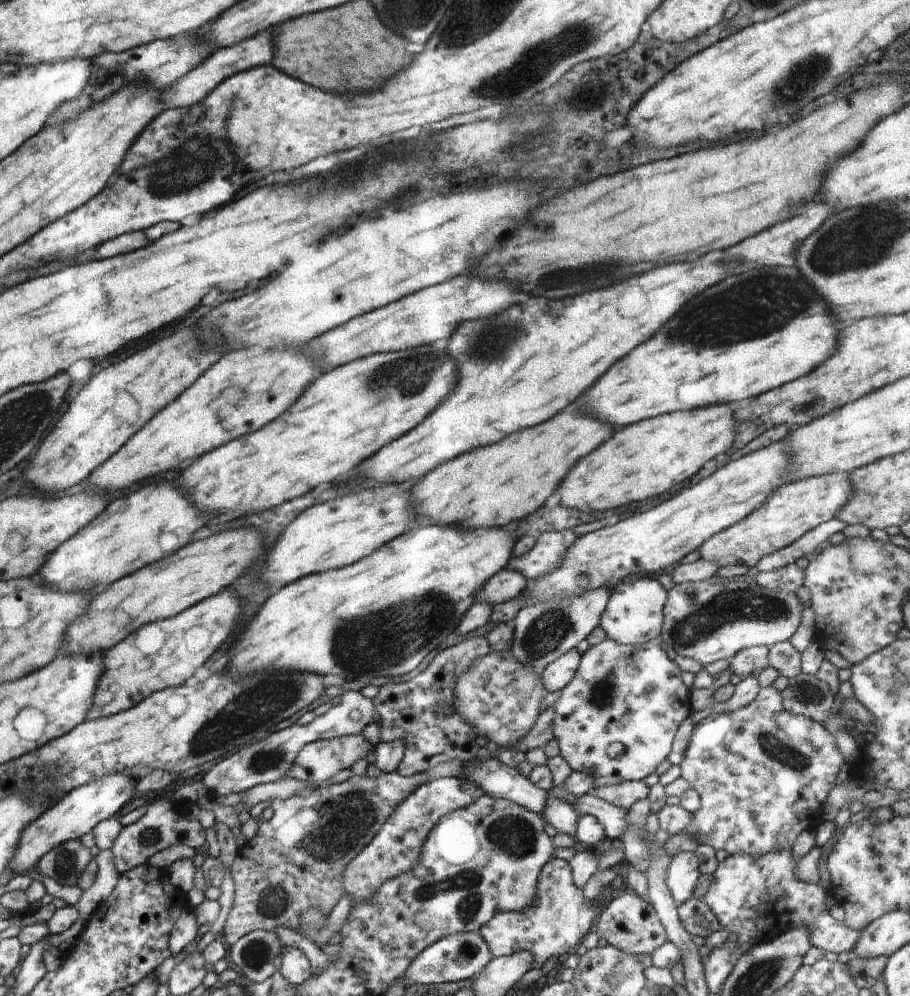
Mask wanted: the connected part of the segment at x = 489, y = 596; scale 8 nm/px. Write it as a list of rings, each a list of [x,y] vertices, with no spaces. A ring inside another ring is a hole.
[[[504,567],[493,574],[475,596],[476,602],[493,607],[500,602],[512,600],[526,592],[528,580],[519,572]]]

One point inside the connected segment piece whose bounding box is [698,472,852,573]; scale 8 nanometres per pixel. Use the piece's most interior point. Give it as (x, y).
(793, 509)

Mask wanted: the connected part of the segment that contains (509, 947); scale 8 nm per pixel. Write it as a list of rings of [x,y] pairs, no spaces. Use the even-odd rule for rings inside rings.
[[[552,858],[541,870],[534,904],[522,910],[497,912],[480,927],[480,936],[486,941],[494,957],[527,950],[533,954],[533,968],[540,969],[549,959],[566,954],[578,946],[590,931],[592,921],[598,914],[598,904],[584,904],[582,889],[577,887],[569,861]]]

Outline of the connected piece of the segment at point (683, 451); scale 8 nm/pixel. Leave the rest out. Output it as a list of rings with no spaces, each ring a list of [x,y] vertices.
[[[720,404],[690,412],[672,412],[625,426],[570,470],[560,486],[562,504],[591,513],[660,496],[674,484],[692,478],[707,460],[730,450],[736,427],[732,412]]]

